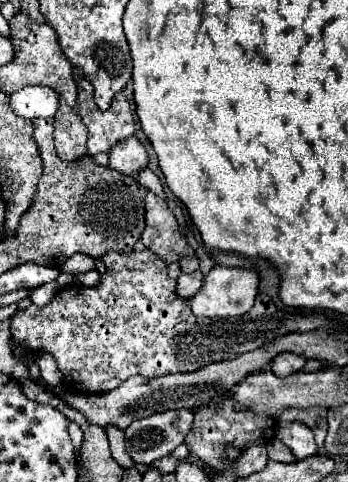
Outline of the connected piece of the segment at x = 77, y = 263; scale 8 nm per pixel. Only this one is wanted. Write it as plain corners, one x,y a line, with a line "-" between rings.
75,254
71,256
63,266
61,270
77,276
77,274
83,274
83,272
89,272
95,268
95,258
93,256
87,256
87,254

